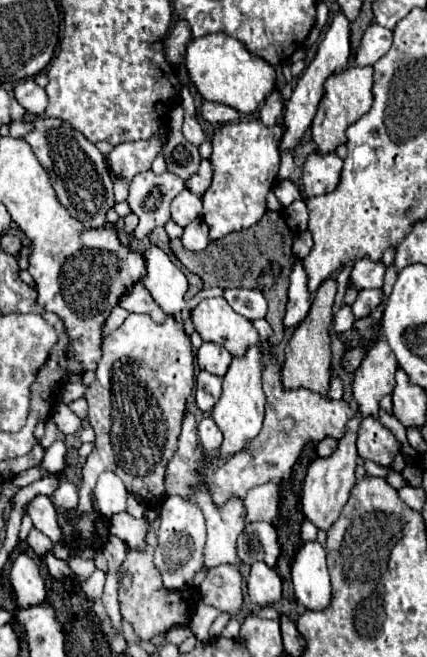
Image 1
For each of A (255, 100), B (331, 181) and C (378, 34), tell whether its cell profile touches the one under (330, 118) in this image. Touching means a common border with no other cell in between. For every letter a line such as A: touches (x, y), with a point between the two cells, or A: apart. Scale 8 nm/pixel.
A: apart
B: touches (325, 153)
C: touches (360, 66)

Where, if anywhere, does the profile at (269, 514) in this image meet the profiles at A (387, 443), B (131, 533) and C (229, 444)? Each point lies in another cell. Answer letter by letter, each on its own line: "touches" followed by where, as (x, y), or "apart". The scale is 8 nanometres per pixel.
A: apart
B: apart
C: apart

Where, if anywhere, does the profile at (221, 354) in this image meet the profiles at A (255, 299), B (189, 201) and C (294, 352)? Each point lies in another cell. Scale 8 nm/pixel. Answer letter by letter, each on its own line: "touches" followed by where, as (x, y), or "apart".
A: apart
B: apart
C: apart

